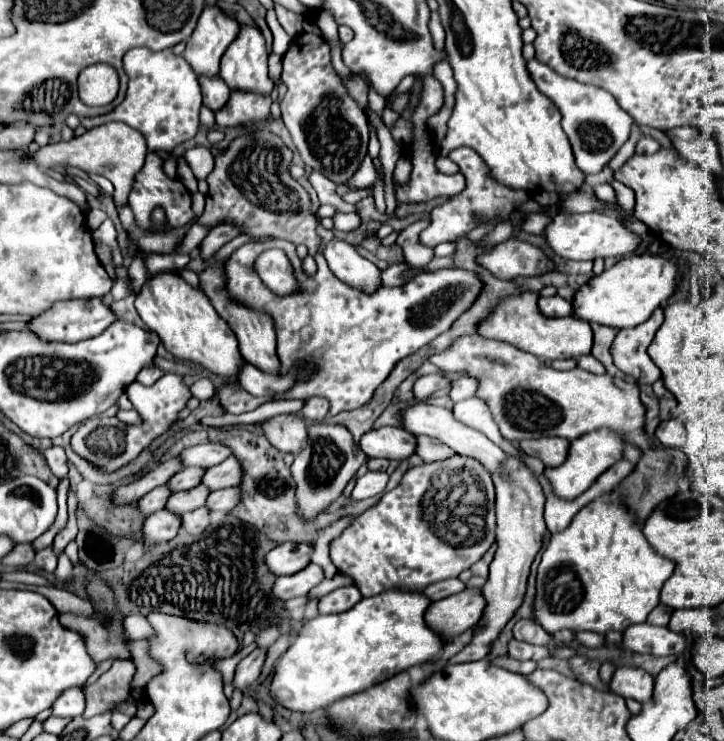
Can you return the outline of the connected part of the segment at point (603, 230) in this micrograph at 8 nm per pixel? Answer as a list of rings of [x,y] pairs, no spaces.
[[[598,211],[592,213],[558,213],[552,217],[552,221],[548,223],[548,227],[544,229],[544,239],[550,245],[550,249],[564,259],[572,259],[572,261],[594,261],[598,257],[612,257],[612,255],[630,255],[640,239],[630,233],[624,223],[602,215]]]

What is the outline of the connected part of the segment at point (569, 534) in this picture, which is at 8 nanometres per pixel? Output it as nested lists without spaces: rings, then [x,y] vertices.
[[[612,493],[602,495],[600,499],[582,507],[572,523],[562,531],[550,537],[548,545],[542,551],[542,561],[536,577],[536,597],[532,605],[532,619],[546,631],[556,633],[568,629],[572,633],[592,631],[606,635],[608,631],[626,631],[626,627],[644,623],[648,613],[658,605],[660,587],[670,579],[674,563],[660,557],[644,539],[642,523],[634,521],[634,515],[622,507],[618,497]]]

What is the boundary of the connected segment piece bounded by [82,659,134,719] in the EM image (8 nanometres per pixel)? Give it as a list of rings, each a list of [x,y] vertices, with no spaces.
[[[116,659],[112,667],[92,685],[84,687],[86,709],[82,717],[94,717],[98,713],[110,711],[112,705],[126,701],[130,679],[134,675],[134,665],[128,659]]]

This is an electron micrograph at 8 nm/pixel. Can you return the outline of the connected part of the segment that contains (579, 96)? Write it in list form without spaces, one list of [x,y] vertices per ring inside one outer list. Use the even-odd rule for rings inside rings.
[[[536,59],[528,61],[528,73],[534,79],[536,87],[558,105],[562,113],[562,127],[574,149],[578,169],[584,175],[600,173],[616,155],[616,151],[626,143],[634,119],[626,111],[622,111],[622,107],[618,107],[618,103],[608,91],[592,85],[582,85],[578,81],[574,83],[574,79],[554,73],[548,65]]]

